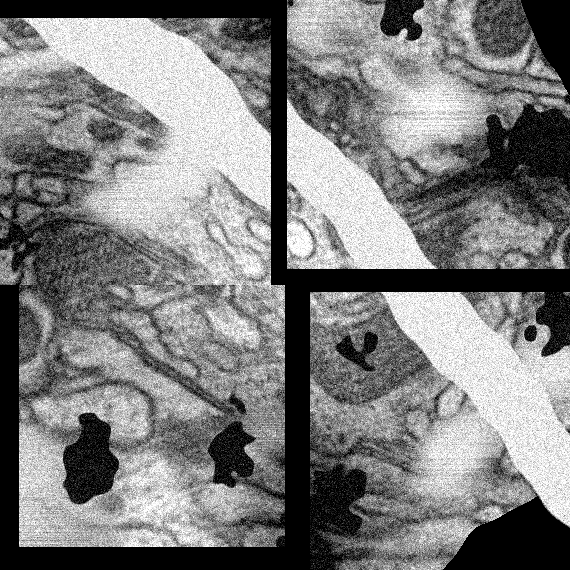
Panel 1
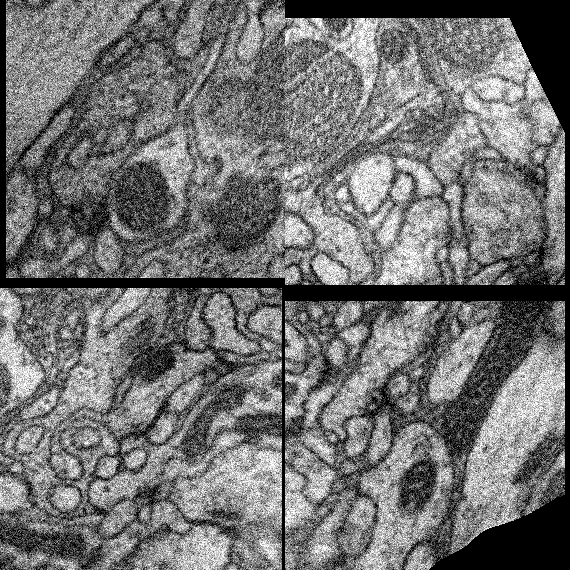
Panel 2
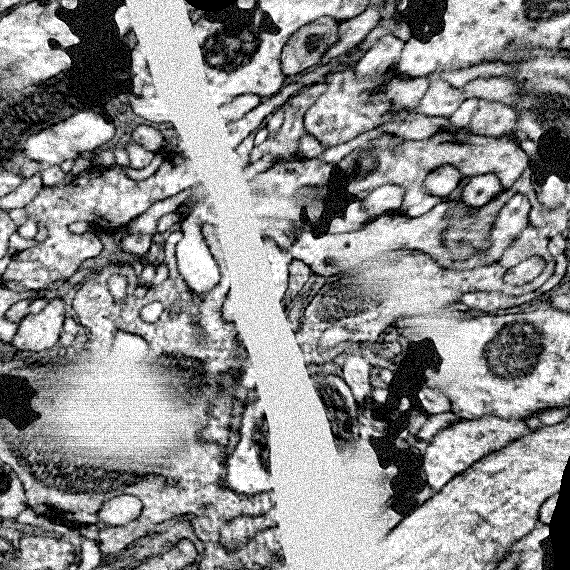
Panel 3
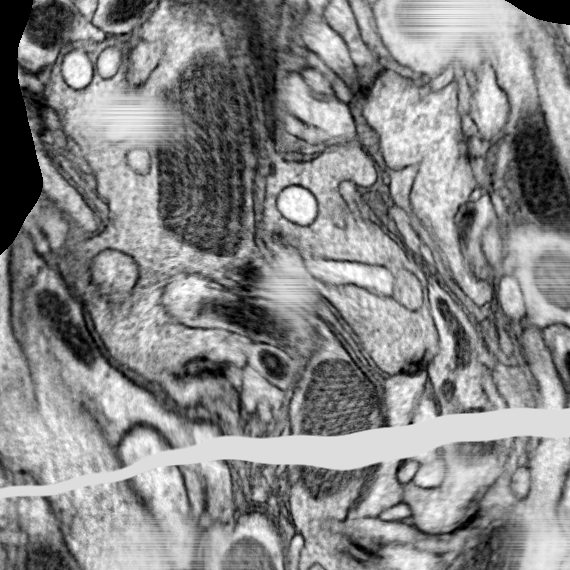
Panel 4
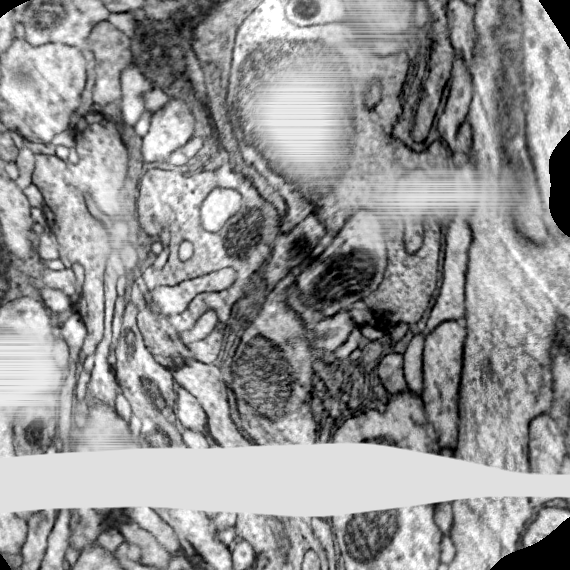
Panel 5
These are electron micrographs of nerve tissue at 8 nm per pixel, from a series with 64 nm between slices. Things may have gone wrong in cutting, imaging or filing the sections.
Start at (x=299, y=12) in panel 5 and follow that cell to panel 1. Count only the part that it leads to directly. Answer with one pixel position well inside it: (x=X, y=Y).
(x=514, y=260)

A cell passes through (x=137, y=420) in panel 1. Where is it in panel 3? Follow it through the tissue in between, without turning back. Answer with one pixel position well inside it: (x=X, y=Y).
(x=467, y=442)

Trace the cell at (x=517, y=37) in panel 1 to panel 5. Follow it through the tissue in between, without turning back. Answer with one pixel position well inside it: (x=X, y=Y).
(x=39, y=85)

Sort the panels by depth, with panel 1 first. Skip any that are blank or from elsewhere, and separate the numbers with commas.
1, 4, 5, 3, 2

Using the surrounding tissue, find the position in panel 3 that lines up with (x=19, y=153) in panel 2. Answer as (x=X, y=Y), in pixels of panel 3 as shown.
(x=426, y=504)

